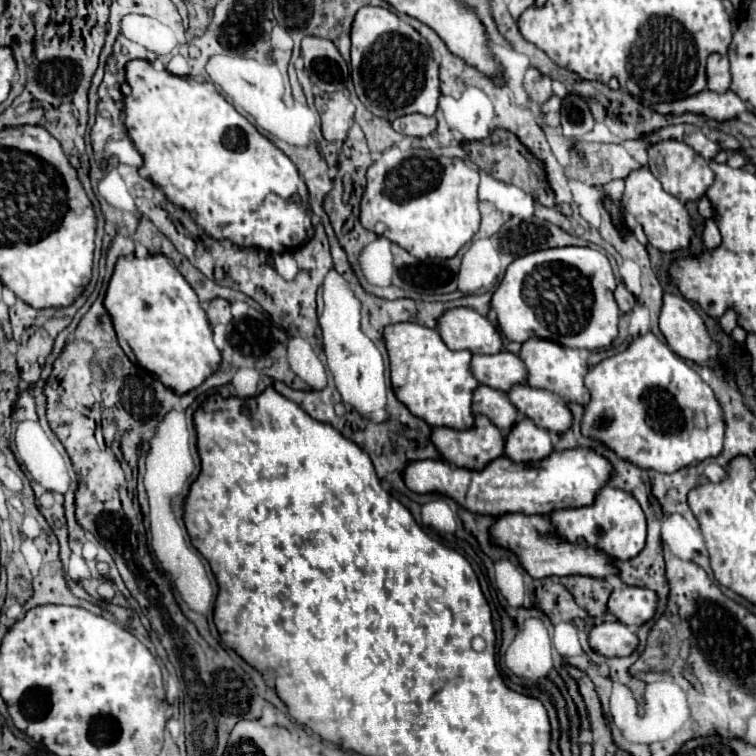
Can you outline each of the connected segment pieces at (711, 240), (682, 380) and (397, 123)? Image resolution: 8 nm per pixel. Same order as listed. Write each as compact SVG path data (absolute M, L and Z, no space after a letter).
M706 220L703 234L702 234L703 244L708 250L716 248L720 244L720 232L718 232L718 226L714 220Z
M652 332L634 338L624 352L604 358L596 366L592 366L584 378L584 386L590 392L590 402L584 406L584 414L580 420L582 436L602 442L612 452L616 452L618 458L638 468L674 472L694 464L694 460L700 462L710 456L718 456L722 450L724 422L722 408L718 406L714 392Z
M408 114L392 120L392 128L404 136L414 136L414 138L426 138L436 130L436 118L426 118L422 114Z

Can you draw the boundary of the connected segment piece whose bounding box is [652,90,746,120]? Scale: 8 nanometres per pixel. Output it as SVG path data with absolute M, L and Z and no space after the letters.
M706 90L706 92L690 96L686 100L678 100L678 102L670 102L670 104L656 104L652 108L658 110L658 112L662 112L662 114L696 112L696 114L704 114L704 116L714 118L714 120L734 118L740 112L746 110L744 102L732 90L728 90L724 94L716 94L716 92Z

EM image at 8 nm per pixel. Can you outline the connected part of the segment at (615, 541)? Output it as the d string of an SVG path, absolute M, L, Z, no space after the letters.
M604 486L590 506L554 510L548 514L548 518L554 526L554 534L562 542L576 544L578 540L584 540L588 546L606 552L606 556L614 560L630 560L646 544L646 516L642 514L642 508L632 494L612 486Z

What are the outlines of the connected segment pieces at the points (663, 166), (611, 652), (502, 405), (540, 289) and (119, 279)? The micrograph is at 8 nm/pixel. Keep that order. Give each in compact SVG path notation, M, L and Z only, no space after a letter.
M664 140L664 142L652 144L648 148L648 156L650 156L648 166L650 166L652 174L662 182L666 192L670 192L672 196L676 196L682 202L700 200L714 182L714 172L710 170L708 162L704 158L698 158L698 154L694 154L694 150L690 150L690 146L686 146L684 142Z
M608 620L608 622L596 624L590 630L588 644L594 652L606 658L614 658L614 656L630 656L638 646L638 638L622 622Z
M482 384L474 390L472 410L476 414L484 414L486 418L490 418L490 422L494 422L494 426L498 426L502 434L506 434L514 426L518 416L518 410L510 404L506 394Z
M548 248L536 250L526 256L516 258L508 268L506 274L492 296L492 310L496 312L498 330L514 342L526 342L532 336L556 342L568 348L580 350L598 350L608 348L612 340L618 336L618 318L620 310L612 298L612 290L616 288L616 278L612 274L610 260L596 248Z
M148 254L146 258L118 258L114 266L114 274L110 278L104 308L108 310L118 342L122 348L126 344L134 352L136 360L142 368L150 370L158 376L158 380L172 388L178 394L184 394L192 388L198 388L220 364L220 350L214 346L212 330L206 318L206 312L200 308L198 296L192 286L184 280L184 276L172 266L170 258L164 254Z

